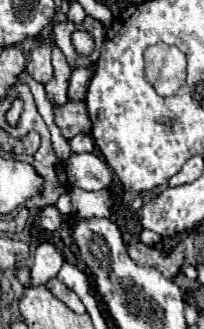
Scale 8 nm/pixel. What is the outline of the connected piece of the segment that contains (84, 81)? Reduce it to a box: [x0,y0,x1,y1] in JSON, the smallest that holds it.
[69,67,93,99]

